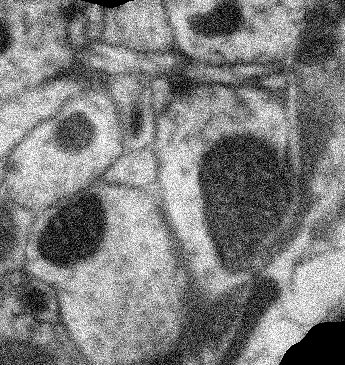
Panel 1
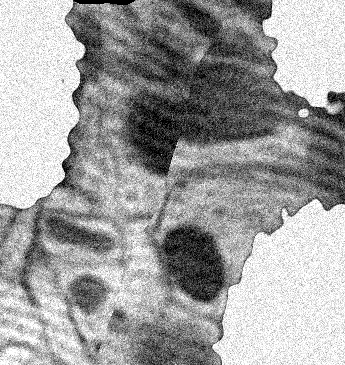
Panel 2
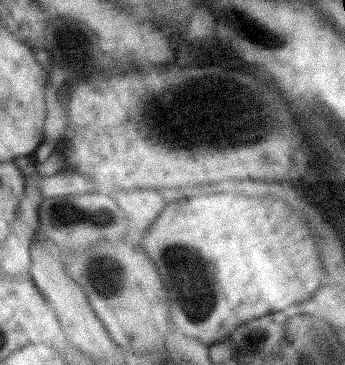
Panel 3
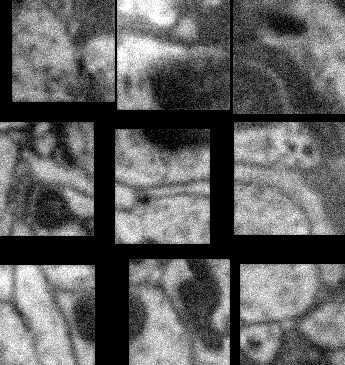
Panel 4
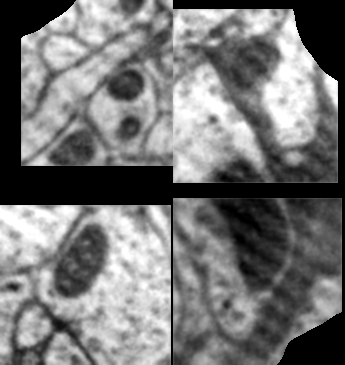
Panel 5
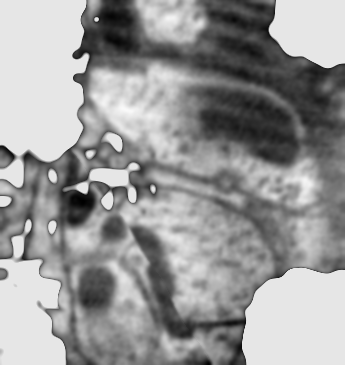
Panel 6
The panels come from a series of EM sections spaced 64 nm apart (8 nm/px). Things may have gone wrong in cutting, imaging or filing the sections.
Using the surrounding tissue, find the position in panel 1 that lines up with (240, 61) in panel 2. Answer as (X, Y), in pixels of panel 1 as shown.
(296, 201)

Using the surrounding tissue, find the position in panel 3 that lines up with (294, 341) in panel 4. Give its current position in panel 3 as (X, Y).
(304, 326)

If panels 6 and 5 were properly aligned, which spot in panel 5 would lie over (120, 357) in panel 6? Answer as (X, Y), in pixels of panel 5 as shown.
(3, 250)

